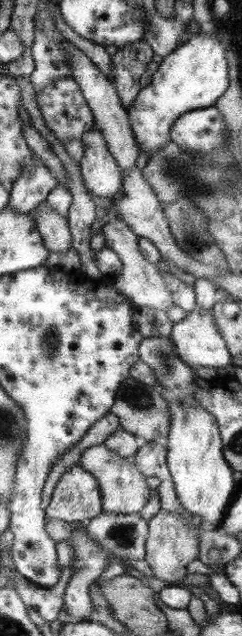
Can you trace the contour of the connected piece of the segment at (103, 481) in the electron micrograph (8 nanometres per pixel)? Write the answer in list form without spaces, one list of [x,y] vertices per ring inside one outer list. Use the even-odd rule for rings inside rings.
[[[104,443],[86,447],[81,452],[78,462],[84,469],[95,475],[99,481],[99,489],[103,495],[103,510],[112,514],[113,518],[125,518],[139,514],[148,504],[150,489],[146,477],[140,472],[135,460],[123,457],[119,452],[109,449]]]

